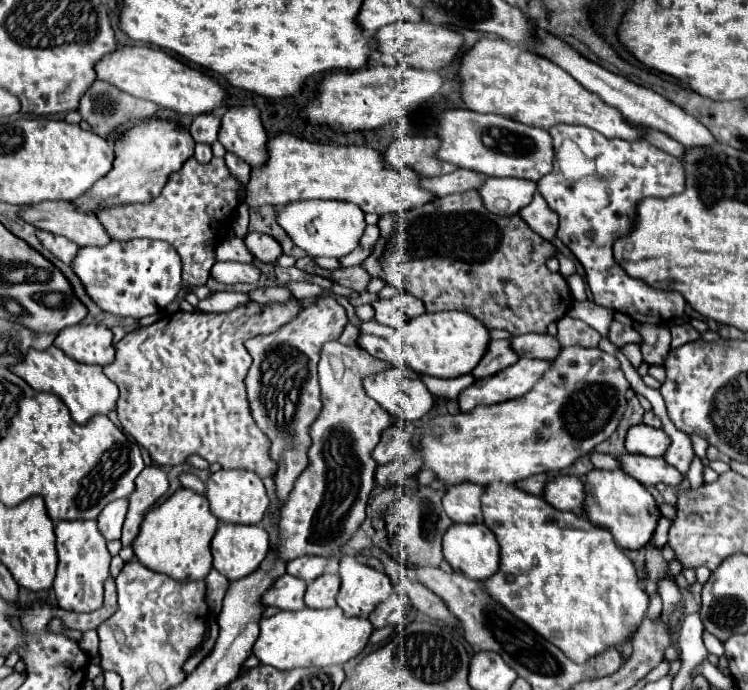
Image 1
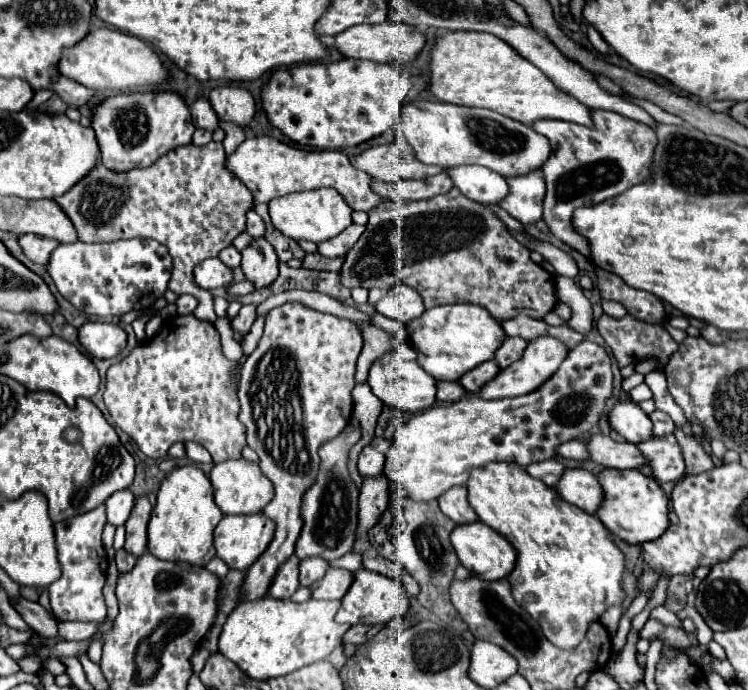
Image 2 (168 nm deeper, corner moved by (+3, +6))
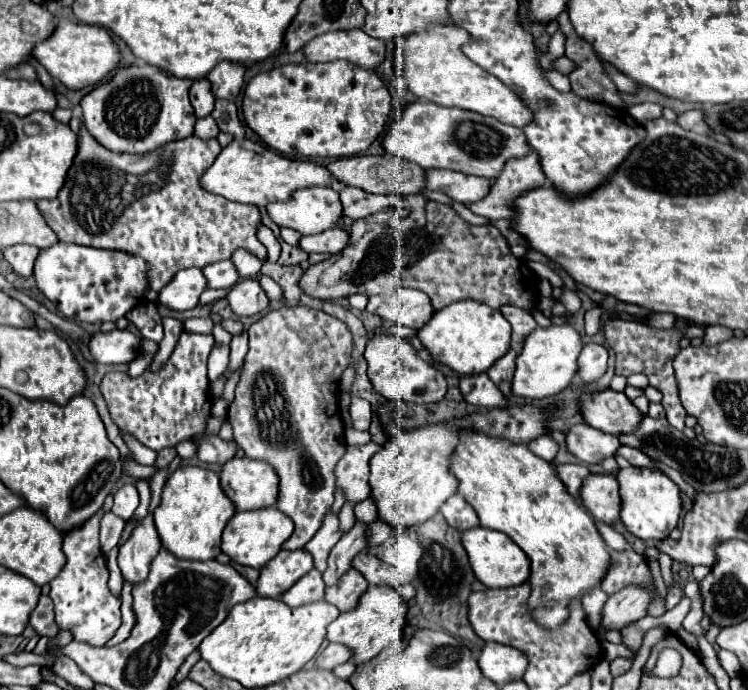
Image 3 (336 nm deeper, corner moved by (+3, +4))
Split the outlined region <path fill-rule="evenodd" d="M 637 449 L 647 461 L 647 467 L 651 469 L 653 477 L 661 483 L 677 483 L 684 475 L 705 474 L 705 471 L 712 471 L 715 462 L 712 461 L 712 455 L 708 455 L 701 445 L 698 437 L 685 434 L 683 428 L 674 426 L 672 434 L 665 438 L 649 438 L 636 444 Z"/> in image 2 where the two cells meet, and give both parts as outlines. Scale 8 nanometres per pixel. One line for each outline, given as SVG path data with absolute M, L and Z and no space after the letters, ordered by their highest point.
M676 425L672 435L674 435L675 440L679 443L679 447L681 447L687 475L705 474L705 471L712 471L714 469L715 462L712 461L712 455L708 455L705 452L699 437L685 434L683 428Z
M674 435L660 439L649 438L636 444L636 447L646 459L647 467L659 484L676 484L686 475L685 460Z

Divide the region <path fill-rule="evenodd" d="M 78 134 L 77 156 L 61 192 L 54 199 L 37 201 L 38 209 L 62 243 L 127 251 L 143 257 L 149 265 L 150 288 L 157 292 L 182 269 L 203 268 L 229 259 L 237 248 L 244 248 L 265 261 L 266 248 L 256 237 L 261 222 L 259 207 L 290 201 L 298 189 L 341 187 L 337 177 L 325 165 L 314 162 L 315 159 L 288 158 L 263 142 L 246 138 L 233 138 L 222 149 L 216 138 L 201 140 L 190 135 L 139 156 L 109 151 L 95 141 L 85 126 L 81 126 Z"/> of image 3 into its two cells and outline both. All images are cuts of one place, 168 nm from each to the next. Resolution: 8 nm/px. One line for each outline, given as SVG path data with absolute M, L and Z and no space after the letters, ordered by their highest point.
M81 126L78 134L77 156L61 192L54 199L37 201L38 209L60 242L127 251L143 257L149 265L150 288L157 292L161 292L182 269L203 268L229 259L237 248L244 248L261 260L266 260L266 248L256 237L261 222L259 208L250 203L230 201L202 188L201 177L222 150L216 138L201 140L190 135L139 156L109 151L95 141L85 126Z
M233 138L221 150L213 165L201 177L202 188L221 195L230 201L250 203L256 207L266 207L268 203L287 202L298 189L307 187L329 187L339 189L340 181L325 165L318 165L315 159L300 160L288 158L274 151L263 142L253 142L246 138Z

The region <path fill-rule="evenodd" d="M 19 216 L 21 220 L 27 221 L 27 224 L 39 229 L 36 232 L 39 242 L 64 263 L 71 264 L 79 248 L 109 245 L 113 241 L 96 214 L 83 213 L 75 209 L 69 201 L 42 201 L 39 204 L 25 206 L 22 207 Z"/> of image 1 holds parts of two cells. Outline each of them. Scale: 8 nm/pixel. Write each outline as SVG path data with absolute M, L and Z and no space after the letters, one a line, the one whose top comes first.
M42 201L25 206L19 216L39 230L67 237L79 248L109 245L113 241L96 214L83 213L69 201Z
M38 230L36 235L38 236L39 242L52 252L59 261L63 261L64 263L71 264L79 252L78 245L70 241L67 237L53 235L44 230Z

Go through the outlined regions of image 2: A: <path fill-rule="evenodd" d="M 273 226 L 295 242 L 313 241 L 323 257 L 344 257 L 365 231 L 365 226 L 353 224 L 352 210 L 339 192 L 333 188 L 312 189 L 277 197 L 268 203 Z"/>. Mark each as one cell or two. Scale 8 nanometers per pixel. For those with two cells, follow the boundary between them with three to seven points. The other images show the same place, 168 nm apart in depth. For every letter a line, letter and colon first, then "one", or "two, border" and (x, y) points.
A: two, border (352, 224), (349, 224), (333, 237), (316, 243)

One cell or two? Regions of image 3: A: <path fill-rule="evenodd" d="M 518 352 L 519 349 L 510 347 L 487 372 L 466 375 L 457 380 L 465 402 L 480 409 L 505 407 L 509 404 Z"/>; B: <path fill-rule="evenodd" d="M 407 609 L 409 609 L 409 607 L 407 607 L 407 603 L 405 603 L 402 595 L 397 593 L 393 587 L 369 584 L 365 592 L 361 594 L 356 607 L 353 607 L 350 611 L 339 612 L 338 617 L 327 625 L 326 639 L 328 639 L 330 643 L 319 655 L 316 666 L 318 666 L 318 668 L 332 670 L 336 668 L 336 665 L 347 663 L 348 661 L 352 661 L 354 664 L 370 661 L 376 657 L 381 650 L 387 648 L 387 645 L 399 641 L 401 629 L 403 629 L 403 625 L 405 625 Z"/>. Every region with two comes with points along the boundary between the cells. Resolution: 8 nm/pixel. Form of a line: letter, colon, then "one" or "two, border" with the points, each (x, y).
A: two, border (487, 372), (486, 375), (490, 380), (508, 398)
B: two, border (330, 643), (341, 642), (344, 644), (352, 652), (352, 660)

